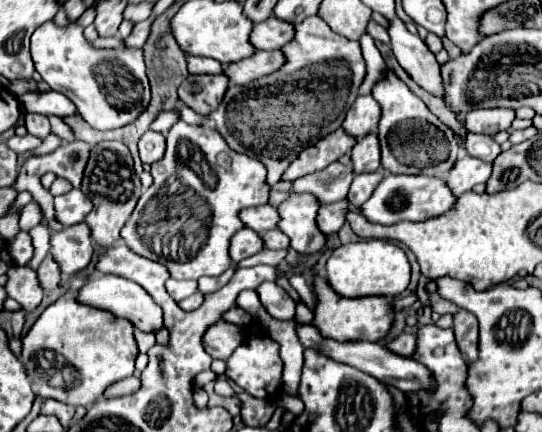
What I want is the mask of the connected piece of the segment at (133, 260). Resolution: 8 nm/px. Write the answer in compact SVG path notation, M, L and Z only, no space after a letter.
M126 245L110 247L106 253L100 255L100 261L96 263L96 269L100 273L112 273L112 275L136 281L156 299L162 293L152 293L152 277L150 277L152 271L150 271L150 267L152 267L150 259L136 255Z

